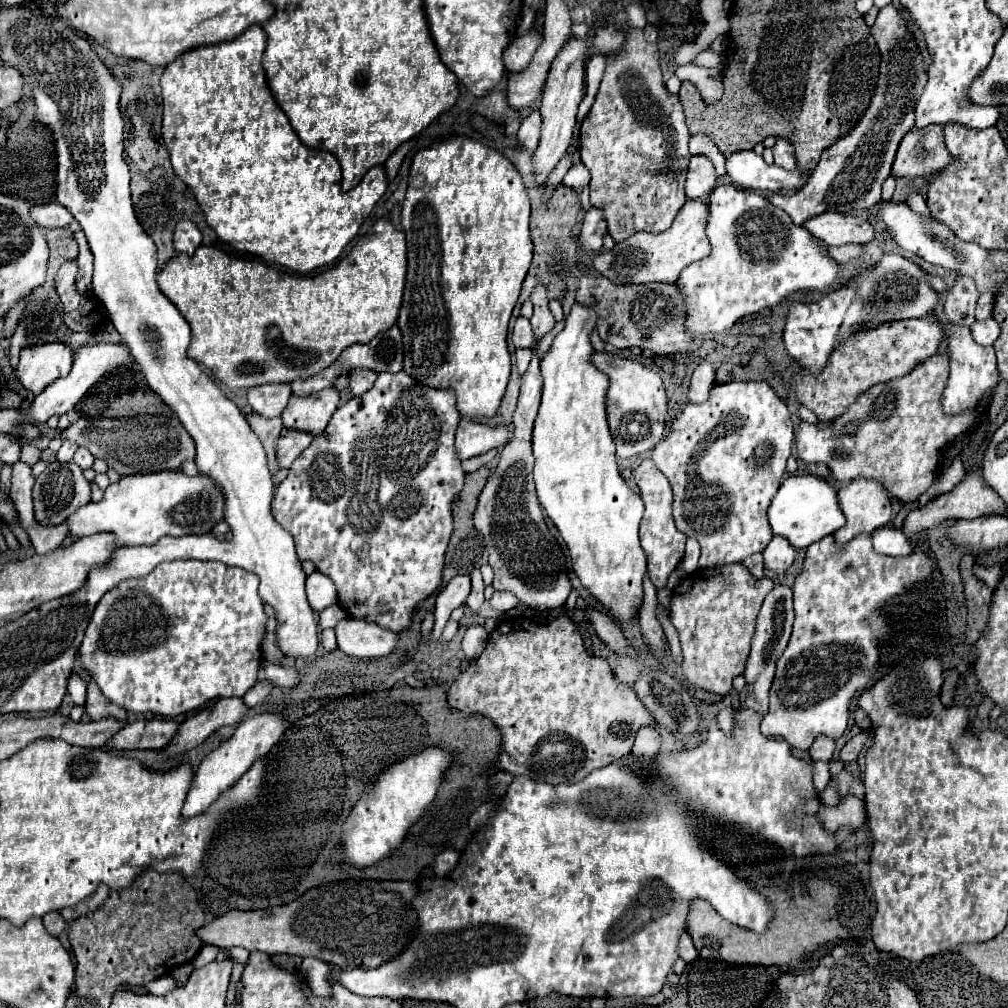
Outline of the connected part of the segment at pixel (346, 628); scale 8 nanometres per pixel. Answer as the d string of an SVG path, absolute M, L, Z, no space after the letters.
M345 618L335 626L337 648L349 656L371 658L385 656L395 648L397 634L381 628L377 622Z

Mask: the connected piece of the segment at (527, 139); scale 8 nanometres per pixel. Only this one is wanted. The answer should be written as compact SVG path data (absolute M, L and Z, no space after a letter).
M531 110L531 114L521 122L521 128L519 128L519 144L525 146L529 152L535 150L535 146L539 144L539 134L541 134L541 114L539 110Z

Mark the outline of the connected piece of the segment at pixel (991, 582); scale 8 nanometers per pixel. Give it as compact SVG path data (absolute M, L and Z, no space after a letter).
M995 566L995 568L973 568L973 572L975 572L975 576L979 576L989 588L995 588L995 586L997 586L995 582L999 582L999 578L1001 578L1001 574L1003 574L1003 566Z

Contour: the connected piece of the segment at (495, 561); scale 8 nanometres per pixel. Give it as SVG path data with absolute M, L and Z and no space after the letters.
M537 340L533 344L533 358L527 372L521 378L521 394L513 416L513 438L505 444L497 470L485 484L479 506L475 510L475 528L487 540L489 566L495 572L493 588L497 592L511 592L517 600L529 608L561 608L571 592L567 576L565 556L549 532L543 510L539 506L535 484L533 484L533 454L531 454L531 432L541 402L541 372L537 356Z

